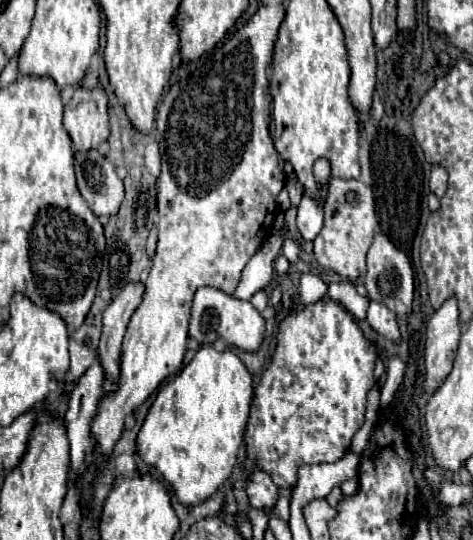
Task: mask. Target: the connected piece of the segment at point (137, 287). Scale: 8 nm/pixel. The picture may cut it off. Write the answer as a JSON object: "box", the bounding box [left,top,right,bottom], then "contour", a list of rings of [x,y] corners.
{"box":[98,284,144,394],"contour":[[[126,284],[122,292],[112,300],[102,316],[102,338],[98,344],[98,360],[104,366],[104,394],[118,390],[120,378],[120,352],[126,326],[132,312],[138,308],[144,294],[144,284]]]}

